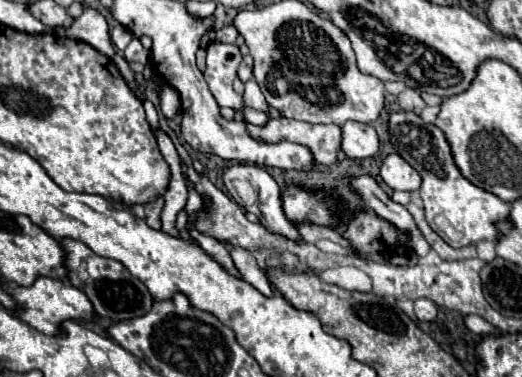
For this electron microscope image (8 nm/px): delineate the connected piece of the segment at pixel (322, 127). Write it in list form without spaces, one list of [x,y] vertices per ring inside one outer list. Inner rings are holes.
[[[284,116],[268,118],[264,126],[254,126],[246,124],[248,134],[266,144],[276,144],[276,142],[294,142],[310,148],[314,154],[314,160],[318,164],[334,164],[338,150],[340,150],[340,126],[336,124],[310,124],[302,120],[288,120]]]

